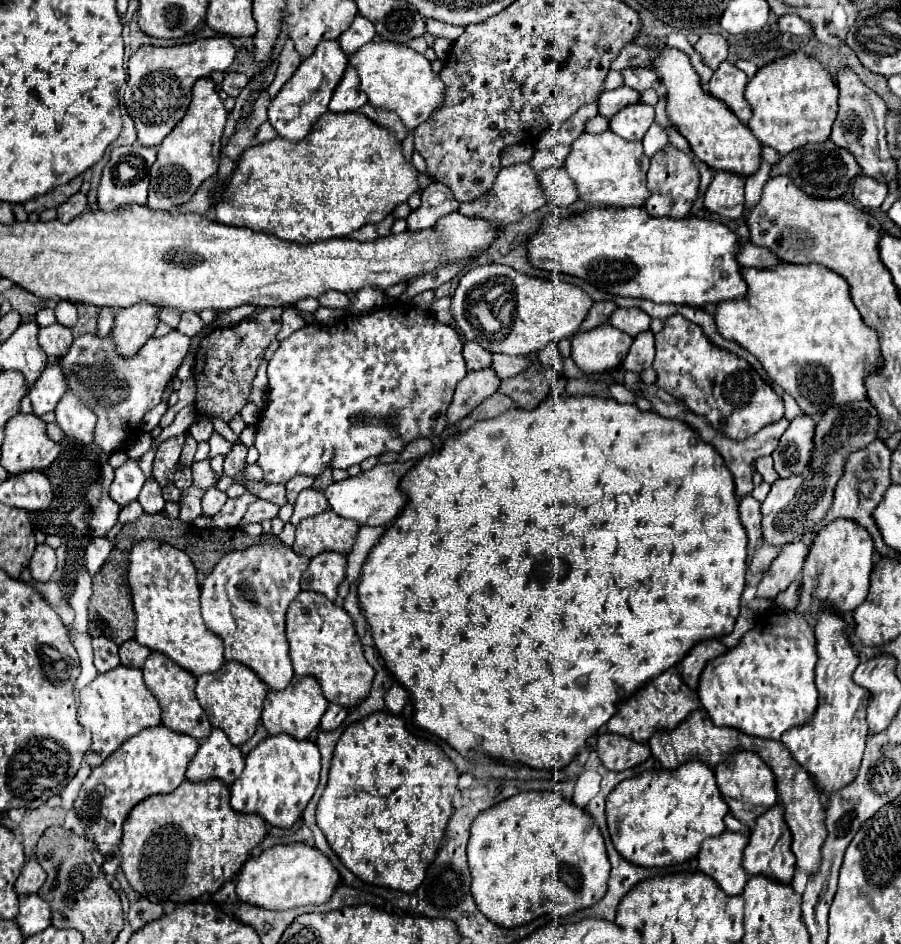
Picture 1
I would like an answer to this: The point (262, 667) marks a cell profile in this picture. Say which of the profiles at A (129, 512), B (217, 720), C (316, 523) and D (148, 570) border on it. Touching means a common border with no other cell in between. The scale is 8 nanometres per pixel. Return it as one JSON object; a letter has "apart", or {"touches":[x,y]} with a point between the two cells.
{"A":"apart","B":{"touches":[252,670]},"C":{"touches":[299,553]},"D":{"touches":[207,627]}}

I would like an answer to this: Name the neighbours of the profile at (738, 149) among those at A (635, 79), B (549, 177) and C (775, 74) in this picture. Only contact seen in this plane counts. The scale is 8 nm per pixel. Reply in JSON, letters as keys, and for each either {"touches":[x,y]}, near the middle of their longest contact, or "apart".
{"A":{"touches":[655,73]},"B":"apart","C":{"touches":[753,134]}}

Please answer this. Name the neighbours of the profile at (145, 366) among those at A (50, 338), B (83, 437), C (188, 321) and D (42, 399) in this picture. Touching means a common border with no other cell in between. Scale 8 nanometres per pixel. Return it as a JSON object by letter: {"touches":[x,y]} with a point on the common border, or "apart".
{"A":{"touches":[67,350]},"B":{"touches":[89,407]},"C":{"touches":[182,333]},"D":{"touches":[63,373]}}

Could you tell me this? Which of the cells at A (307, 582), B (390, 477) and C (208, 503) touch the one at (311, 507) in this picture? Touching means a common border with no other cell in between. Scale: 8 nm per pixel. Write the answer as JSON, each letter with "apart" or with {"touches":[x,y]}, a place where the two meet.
{"A":"apart","B":{"touches":[326,498]},"C":"apart"}

